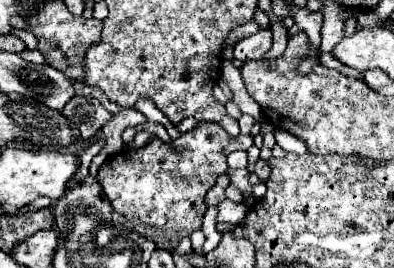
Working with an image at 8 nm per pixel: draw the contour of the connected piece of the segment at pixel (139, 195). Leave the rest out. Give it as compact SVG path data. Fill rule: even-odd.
M203 120L193 130L171 140L171 144L155 138L149 146L111 154L101 164L97 180L117 212L165 234L171 244L177 244L179 230L181 236L189 236L201 228L203 212L207 210L205 194L213 188L217 176L229 168L223 152L229 142L231 136L217 122Z

